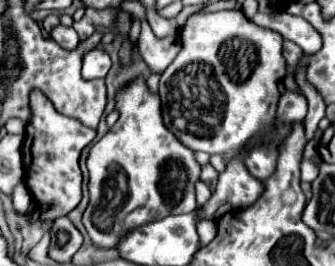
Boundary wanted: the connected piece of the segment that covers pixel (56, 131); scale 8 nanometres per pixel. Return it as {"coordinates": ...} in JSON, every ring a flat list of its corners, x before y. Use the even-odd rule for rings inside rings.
{"coordinates":[[37,90,31,94,33,118,27,124,27,138,23,144,23,160,27,166,27,186,37,204,51,204,47,212,41,214,45,220,65,216,81,200,81,170,79,156,81,150,95,138,95,130,81,124,79,120,57,114,55,106]]}

